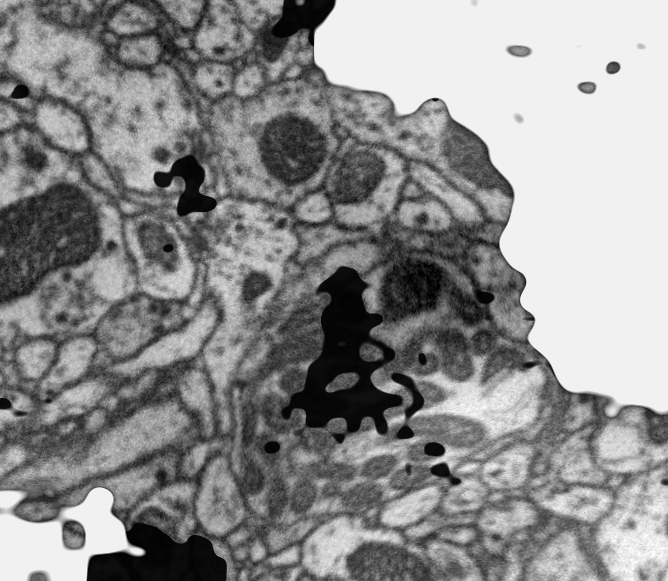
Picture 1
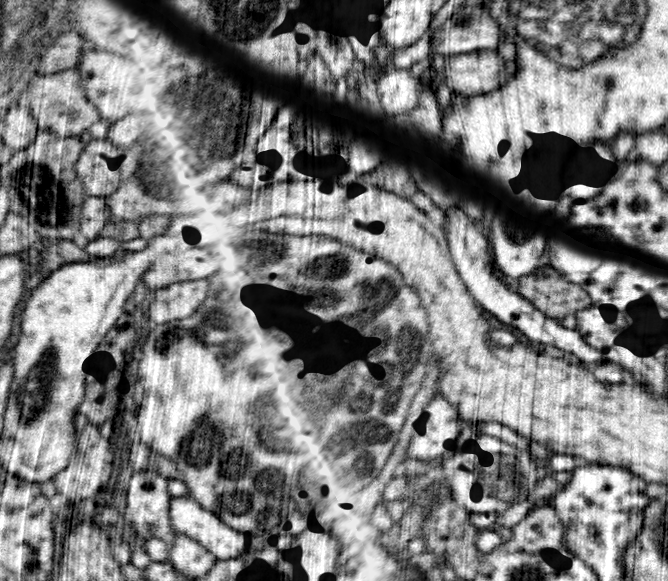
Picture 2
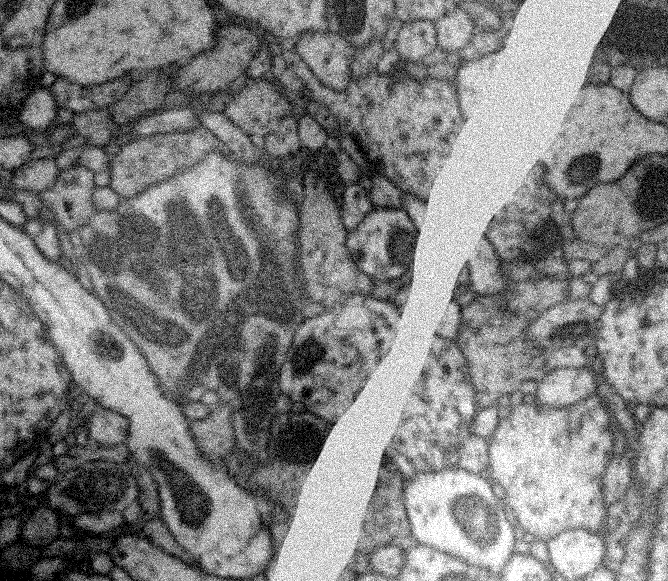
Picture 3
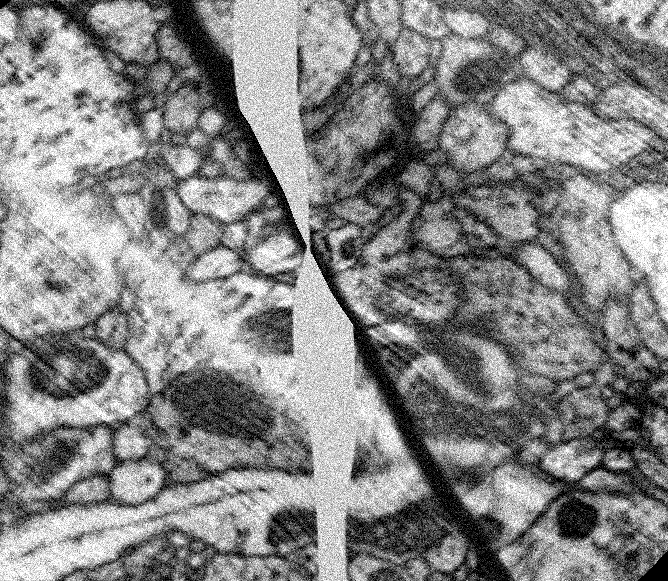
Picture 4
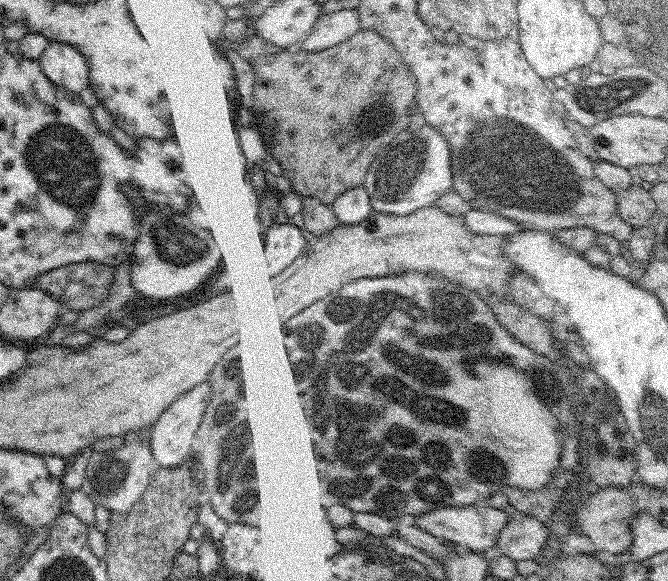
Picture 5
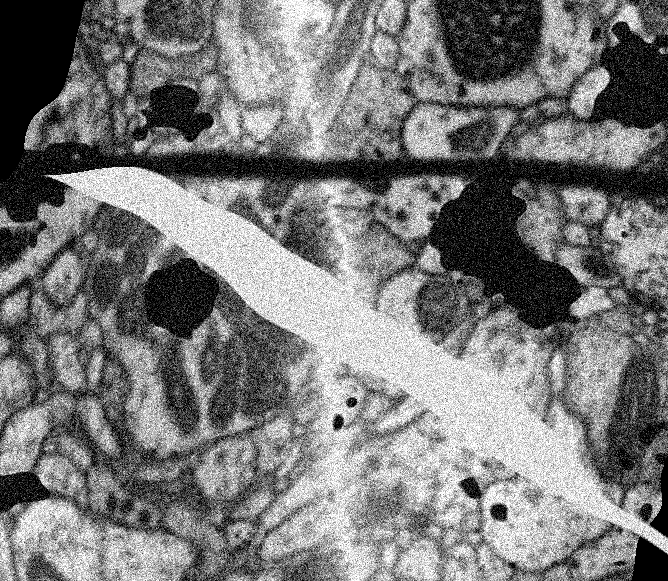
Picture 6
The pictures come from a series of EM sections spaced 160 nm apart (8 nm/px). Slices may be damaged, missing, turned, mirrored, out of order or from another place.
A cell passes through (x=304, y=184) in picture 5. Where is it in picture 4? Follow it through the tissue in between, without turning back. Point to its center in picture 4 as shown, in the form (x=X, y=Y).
(x=203, y=236)

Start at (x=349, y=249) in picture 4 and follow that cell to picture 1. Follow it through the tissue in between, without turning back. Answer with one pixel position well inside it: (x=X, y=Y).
(x=426, y=214)

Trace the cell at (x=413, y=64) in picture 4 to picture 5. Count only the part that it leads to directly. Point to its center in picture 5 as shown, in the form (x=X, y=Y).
(x=634, y=139)

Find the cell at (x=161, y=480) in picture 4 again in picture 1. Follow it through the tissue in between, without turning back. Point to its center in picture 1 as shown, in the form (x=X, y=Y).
(x=34, y=358)

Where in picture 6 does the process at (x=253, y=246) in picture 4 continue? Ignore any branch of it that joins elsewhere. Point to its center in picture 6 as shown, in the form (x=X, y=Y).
(x=421, y=310)

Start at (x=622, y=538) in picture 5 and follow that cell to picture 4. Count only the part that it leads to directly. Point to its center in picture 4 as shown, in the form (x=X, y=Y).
(x=665, y=344)

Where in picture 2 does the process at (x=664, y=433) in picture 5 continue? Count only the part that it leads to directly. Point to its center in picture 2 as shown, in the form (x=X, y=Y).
(x=65, y=319)

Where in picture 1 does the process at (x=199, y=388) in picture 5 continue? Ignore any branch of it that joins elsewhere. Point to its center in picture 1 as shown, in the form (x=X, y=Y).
(x=218, y=507)

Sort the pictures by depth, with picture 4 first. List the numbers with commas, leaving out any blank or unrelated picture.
4, 3, 6, 1, 2, 5

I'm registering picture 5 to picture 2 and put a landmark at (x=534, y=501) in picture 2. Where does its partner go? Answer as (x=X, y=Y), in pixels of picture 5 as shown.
(x=75, y=509)

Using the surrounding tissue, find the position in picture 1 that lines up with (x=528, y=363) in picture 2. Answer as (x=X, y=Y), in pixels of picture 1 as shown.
(x=139, y=406)

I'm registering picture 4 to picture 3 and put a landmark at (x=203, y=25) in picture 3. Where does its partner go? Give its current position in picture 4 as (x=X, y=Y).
(x=620, y=186)

